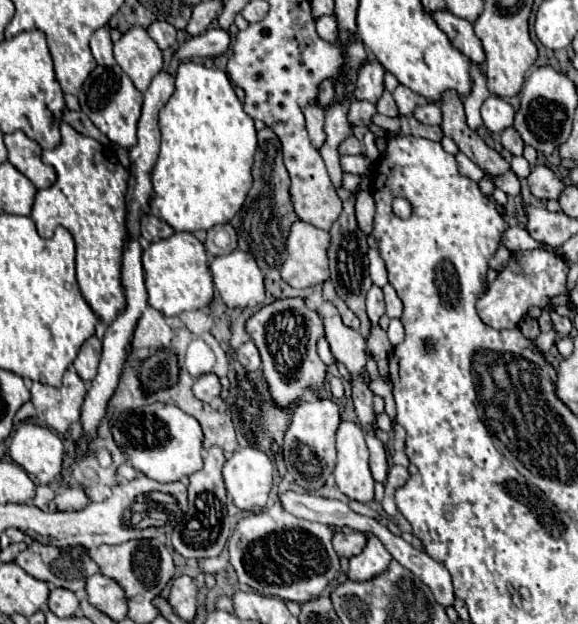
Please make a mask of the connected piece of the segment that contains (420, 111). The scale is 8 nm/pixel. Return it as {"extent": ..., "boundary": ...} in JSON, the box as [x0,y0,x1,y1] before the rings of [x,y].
{"extent":[414,107,442,125],"boundary":[[[416,107],[414,117],[424,125],[440,125],[442,121],[440,107]]]}

